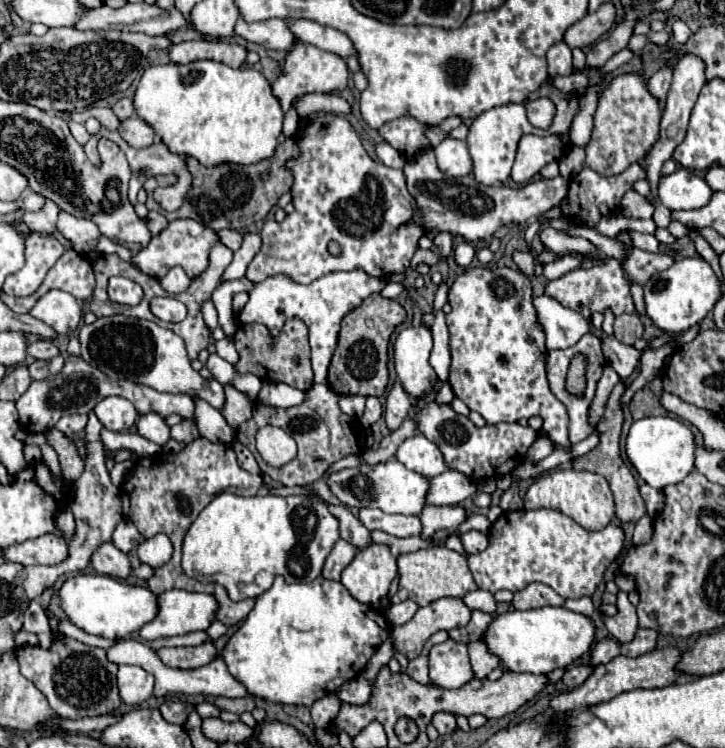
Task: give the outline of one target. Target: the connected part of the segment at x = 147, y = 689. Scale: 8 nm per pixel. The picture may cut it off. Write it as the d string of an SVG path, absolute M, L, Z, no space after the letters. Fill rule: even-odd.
M119 666L117 670L119 696L129 706L139 706L153 694L153 676L141 666Z

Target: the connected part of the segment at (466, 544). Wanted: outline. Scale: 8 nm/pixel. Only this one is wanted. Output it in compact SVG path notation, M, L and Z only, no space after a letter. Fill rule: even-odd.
M469 530L467 534L461 534L459 540L467 554L479 554L487 548L487 534L477 532L477 530Z

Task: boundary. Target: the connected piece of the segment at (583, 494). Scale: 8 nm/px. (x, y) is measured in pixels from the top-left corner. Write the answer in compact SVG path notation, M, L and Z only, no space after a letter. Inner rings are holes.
M551 470L547 474L543 474L541 478L537 478L527 494L525 494L525 508L527 510L539 510L539 508L553 508L559 510L563 514L567 514L569 518L573 518L581 528L585 530L603 530L613 514L615 514L615 506L613 506L613 494L609 490L609 484L603 476L599 474L591 474L585 470Z

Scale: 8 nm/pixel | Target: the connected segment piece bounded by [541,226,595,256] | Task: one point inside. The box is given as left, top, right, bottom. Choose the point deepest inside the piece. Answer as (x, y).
(557, 240)

